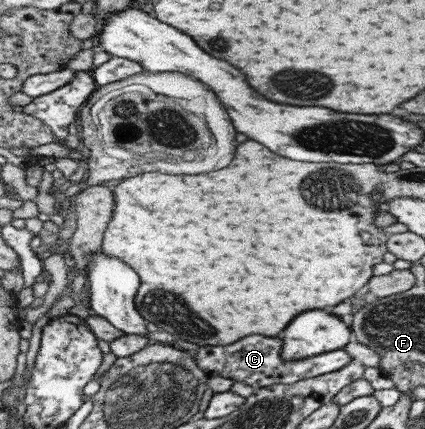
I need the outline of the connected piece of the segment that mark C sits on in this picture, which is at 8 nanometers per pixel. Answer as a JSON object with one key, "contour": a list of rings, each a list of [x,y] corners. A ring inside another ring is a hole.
{"contour":[[[246,336],[242,340],[236,340],[230,346],[200,346],[193,360],[207,377],[222,376],[234,382],[244,382],[255,389],[278,383],[292,384],[305,378],[328,374],[346,366],[352,359],[346,351],[338,349],[332,352],[322,352],[310,358],[302,358],[302,360],[284,362],[280,358],[280,347],[282,347],[280,336],[274,338]]]}

